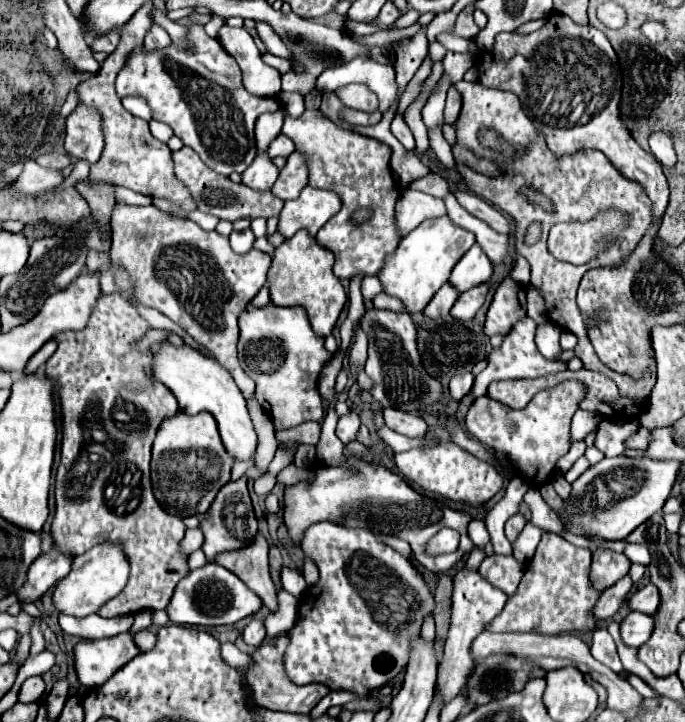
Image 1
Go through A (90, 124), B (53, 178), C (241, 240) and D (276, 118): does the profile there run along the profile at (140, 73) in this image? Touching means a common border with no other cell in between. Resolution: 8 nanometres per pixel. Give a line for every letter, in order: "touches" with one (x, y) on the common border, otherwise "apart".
A: apart
B: apart
C: apart
D: touches (255, 123)

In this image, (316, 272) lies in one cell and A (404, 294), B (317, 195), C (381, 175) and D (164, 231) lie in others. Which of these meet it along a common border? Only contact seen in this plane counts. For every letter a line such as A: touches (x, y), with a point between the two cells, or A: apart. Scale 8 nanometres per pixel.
A: apart
B: touches (300, 230)
C: touches (332, 255)
D: touches (268, 270)

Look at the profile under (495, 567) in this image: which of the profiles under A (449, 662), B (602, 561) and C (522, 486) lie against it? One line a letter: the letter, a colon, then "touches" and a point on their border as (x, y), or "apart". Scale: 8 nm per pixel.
A: touches (493, 584)
B: apart
C: touches (502, 554)

